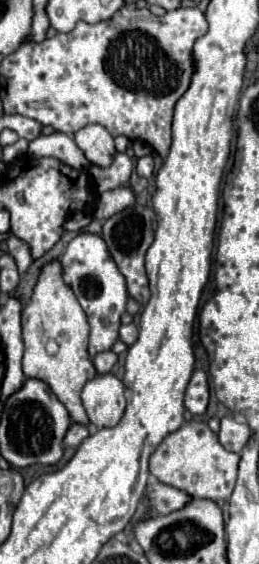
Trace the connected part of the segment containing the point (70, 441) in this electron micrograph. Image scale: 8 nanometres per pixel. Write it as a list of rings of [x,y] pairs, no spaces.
[[[72,423],[66,437],[64,437],[64,445],[68,447],[78,447],[84,439],[88,437],[88,429],[84,425],[78,425],[78,423]]]

